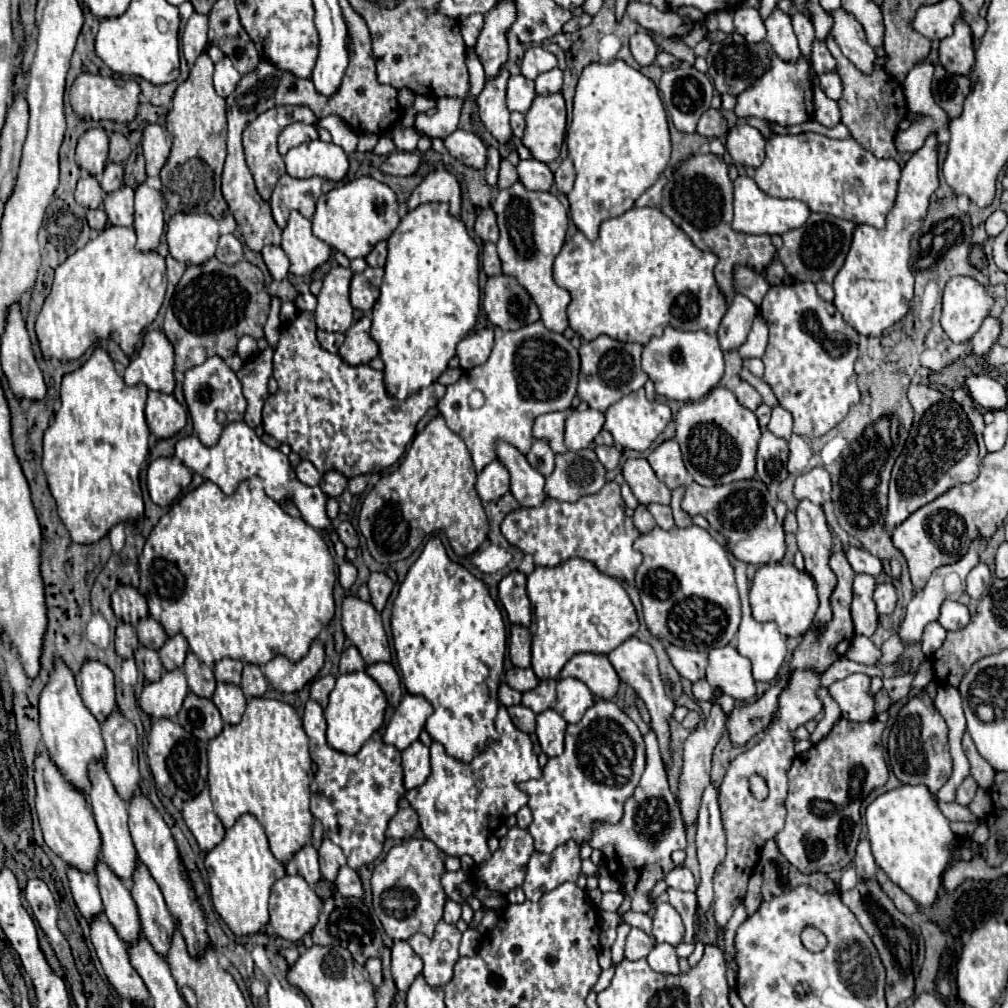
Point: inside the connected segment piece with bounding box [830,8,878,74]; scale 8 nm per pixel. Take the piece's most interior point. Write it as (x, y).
(850, 36)

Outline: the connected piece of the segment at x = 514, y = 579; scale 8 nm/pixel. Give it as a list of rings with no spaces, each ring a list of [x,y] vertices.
[[[510,572],[506,578],[502,578],[498,590],[500,602],[508,612],[508,620],[528,628],[532,622],[532,606],[526,594],[526,576],[522,572]]]

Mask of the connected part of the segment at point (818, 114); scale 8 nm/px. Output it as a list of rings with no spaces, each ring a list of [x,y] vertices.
[[[814,88],[814,120],[826,128],[834,128],[840,122],[838,104],[826,98],[826,94],[820,88]]]

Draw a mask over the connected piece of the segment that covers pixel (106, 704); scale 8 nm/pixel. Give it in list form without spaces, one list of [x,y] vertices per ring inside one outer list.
[[[86,660],[76,676],[80,680],[80,696],[86,708],[98,722],[104,722],[116,708],[112,670],[98,660]]]

